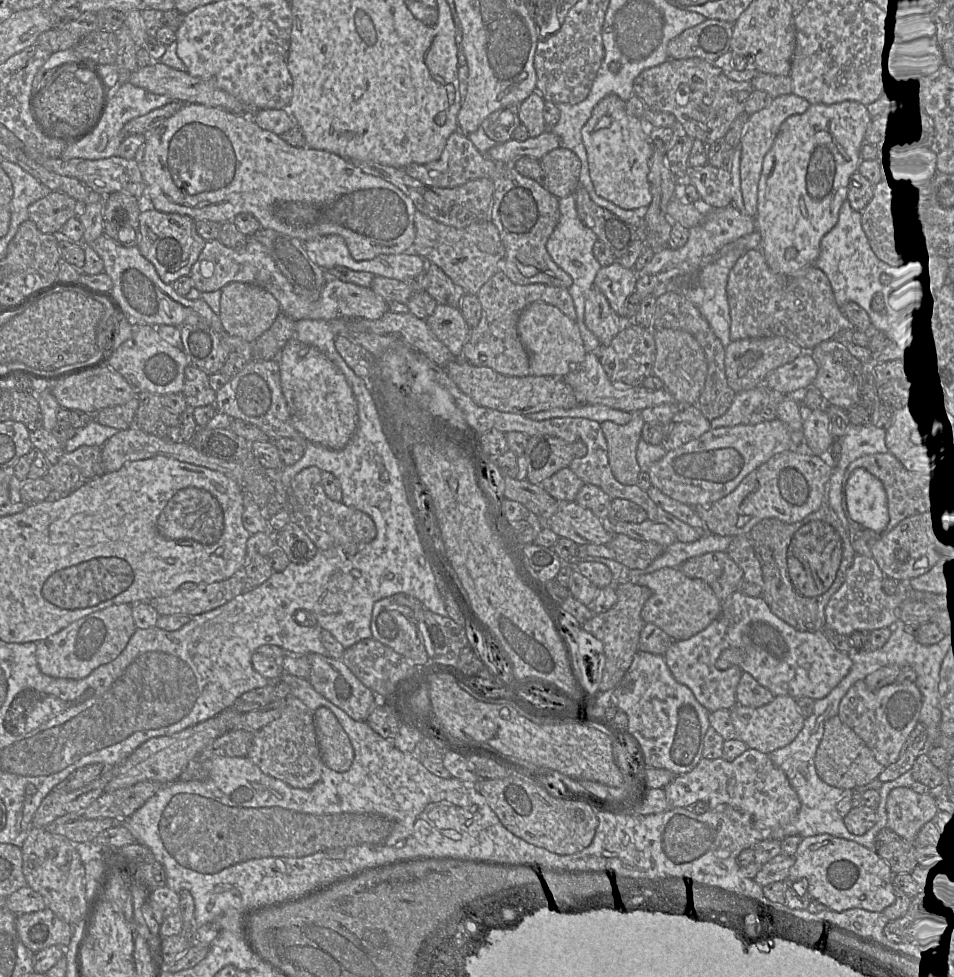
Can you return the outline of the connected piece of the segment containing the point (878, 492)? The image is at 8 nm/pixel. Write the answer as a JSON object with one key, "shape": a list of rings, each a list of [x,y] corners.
{"shape":[[[856,469],[844,486],[847,515],[864,528],[882,532],[889,523],[882,482],[865,469]]]}

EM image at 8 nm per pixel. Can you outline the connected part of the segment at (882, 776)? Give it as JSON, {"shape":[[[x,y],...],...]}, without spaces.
{"shape":[[[918,721],[904,743],[898,760],[885,767],[879,774],[878,779],[883,783],[892,781],[912,769],[917,757],[922,754],[926,740],[926,726]]]}

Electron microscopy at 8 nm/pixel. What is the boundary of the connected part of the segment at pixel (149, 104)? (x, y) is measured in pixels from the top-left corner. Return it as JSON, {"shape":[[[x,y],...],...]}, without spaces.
{"shape":[[[130,82],[119,84],[109,94],[105,110],[93,132],[76,143],[68,144],[62,152],[61,158],[65,160],[77,158],[98,160],[116,155],[120,144],[124,140],[124,126],[129,121],[160,108],[172,100],[169,96],[151,93]]]}

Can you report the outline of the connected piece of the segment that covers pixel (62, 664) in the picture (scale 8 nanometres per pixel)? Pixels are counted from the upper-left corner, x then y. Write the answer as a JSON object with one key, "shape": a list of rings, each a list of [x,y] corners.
{"shape":[[[114,604],[95,611],[35,642],[39,669],[54,678],[85,678],[100,665],[114,660],[125,648],[136,628],[130,604]]]}

